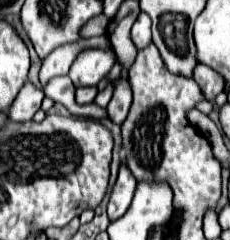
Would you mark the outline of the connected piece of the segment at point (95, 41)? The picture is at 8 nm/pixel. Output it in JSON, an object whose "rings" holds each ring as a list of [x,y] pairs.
{"rings":[[[107,34],[92,37],[89,39],[80,39],[72,44],[63,44],[61,48],[55,48],[45,60],[43,60],[43,66],[41,66],[41,72],[39,72],[39,78],[41,78],[41,84],[47,84],[49,78],[53,76],[65,76],[75,60],[75,56],[86,48],[105,48],[111,49],[112,45]]]}

